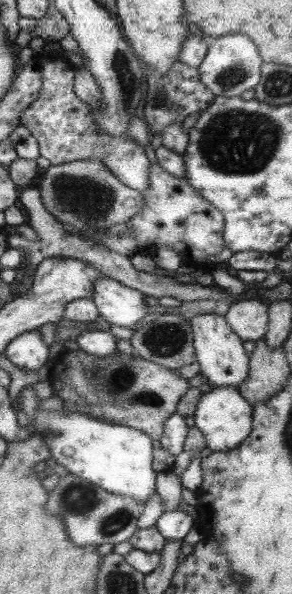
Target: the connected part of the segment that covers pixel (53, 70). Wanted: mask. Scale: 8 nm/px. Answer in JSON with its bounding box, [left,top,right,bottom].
[19,43,149,195]

